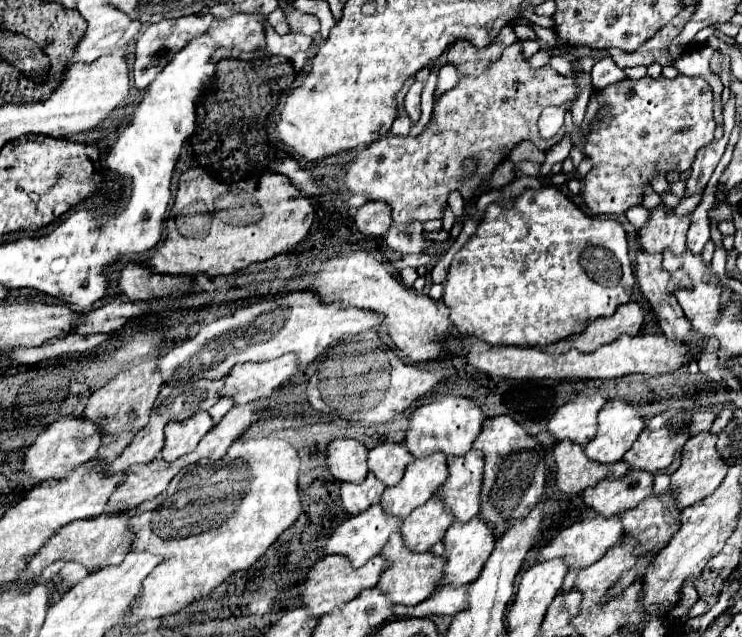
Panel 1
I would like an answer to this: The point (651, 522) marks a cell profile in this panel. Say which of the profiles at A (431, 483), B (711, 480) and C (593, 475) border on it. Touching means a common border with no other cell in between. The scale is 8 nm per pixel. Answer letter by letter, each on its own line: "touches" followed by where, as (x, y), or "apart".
A: apart
B: touches (676, 498)
C: apart

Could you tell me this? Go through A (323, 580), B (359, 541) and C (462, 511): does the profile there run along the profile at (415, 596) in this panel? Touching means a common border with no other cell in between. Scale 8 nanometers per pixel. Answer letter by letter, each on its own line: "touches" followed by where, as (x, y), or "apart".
A: touches (386, 567)
B: touches (388, 540)
C: apart

